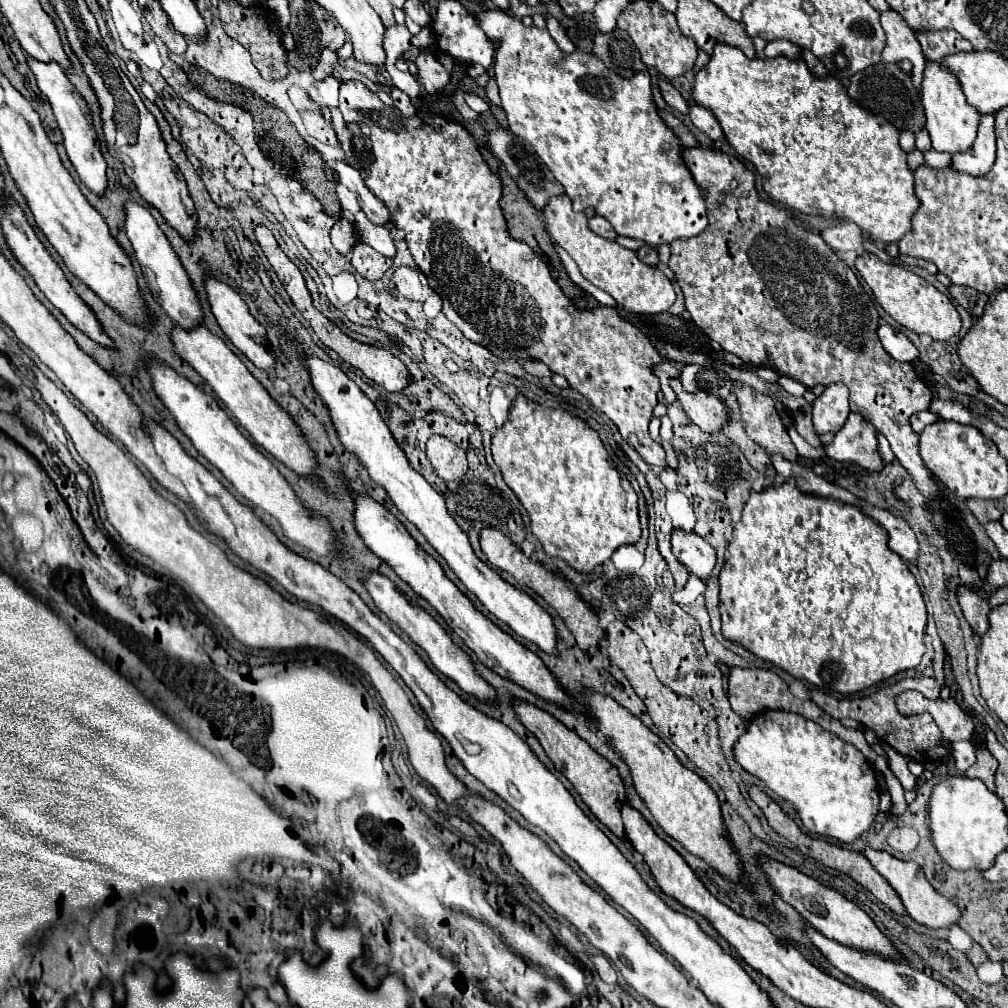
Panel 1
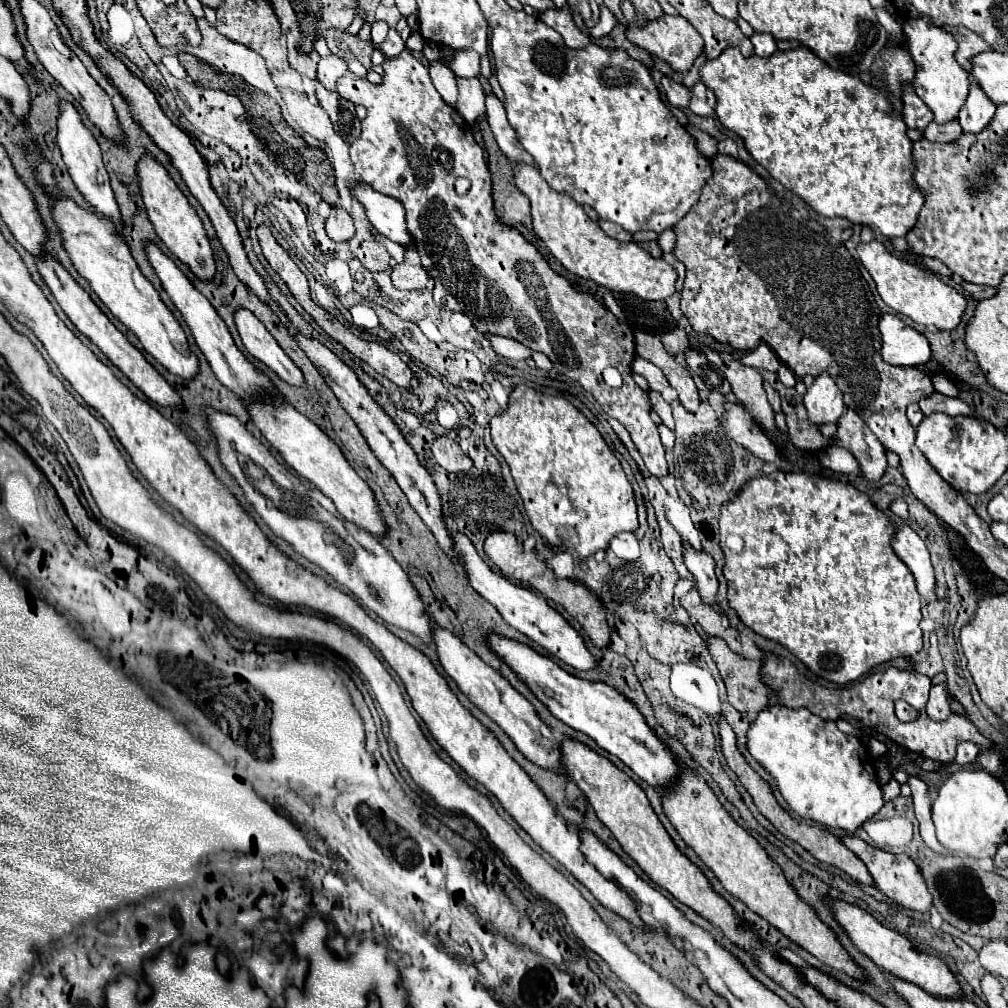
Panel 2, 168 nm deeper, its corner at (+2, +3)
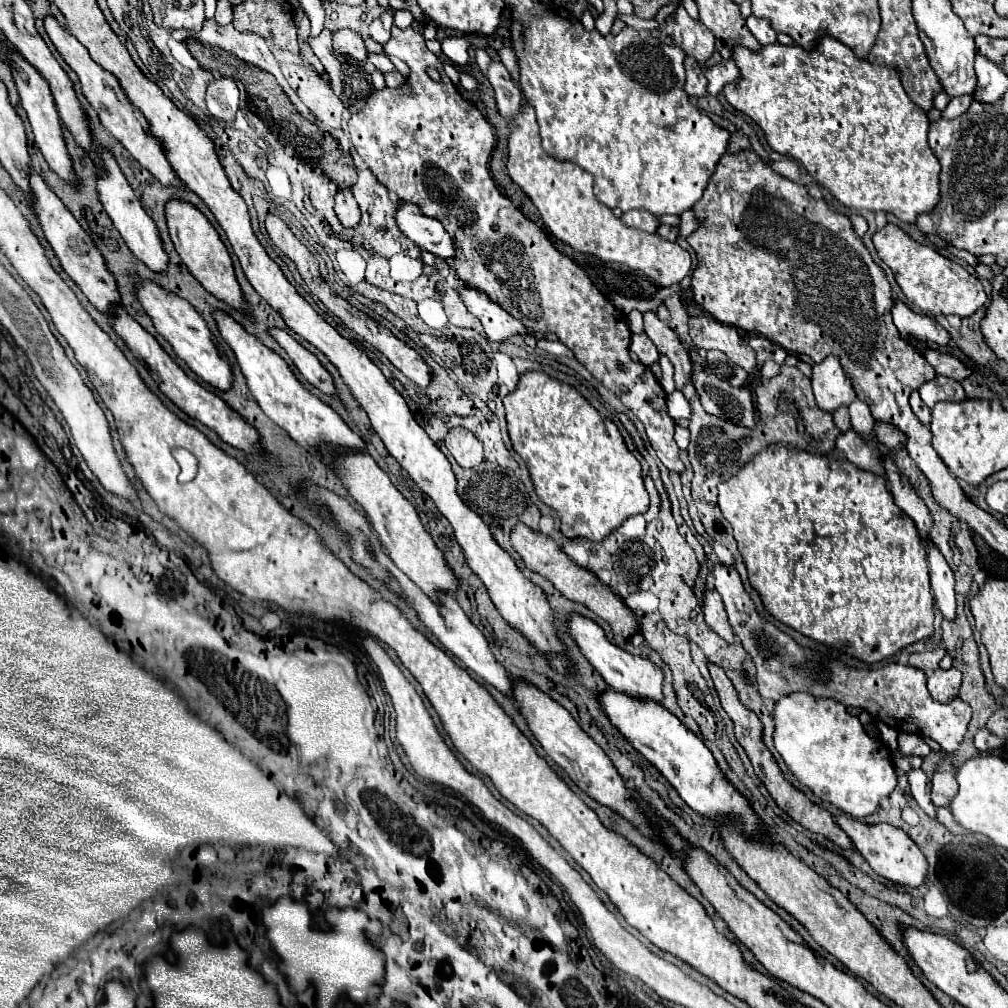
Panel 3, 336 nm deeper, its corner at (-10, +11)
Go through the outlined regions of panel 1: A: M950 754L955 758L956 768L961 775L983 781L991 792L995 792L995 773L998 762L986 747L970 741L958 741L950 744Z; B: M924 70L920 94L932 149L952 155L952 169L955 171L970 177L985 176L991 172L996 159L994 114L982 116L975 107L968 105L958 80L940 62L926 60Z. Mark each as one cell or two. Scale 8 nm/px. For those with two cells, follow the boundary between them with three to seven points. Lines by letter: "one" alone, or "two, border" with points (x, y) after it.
A: two, border (975, 745), (973, 747), (974, 762), (964, 774)
B: two, border (981, 115), (973, 143), (965, 151), (957, 152), (952, 156)

